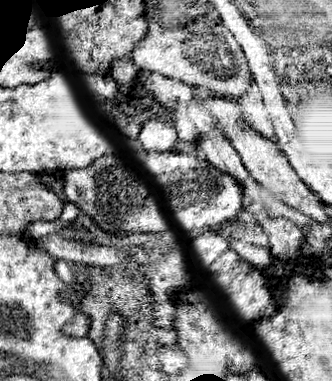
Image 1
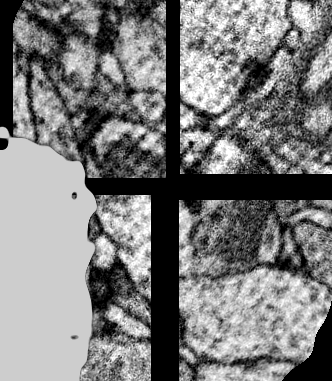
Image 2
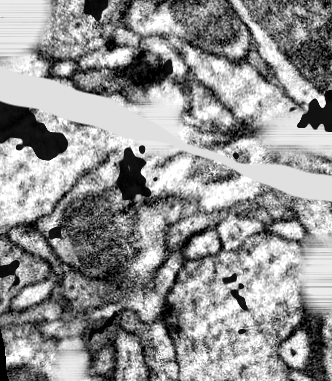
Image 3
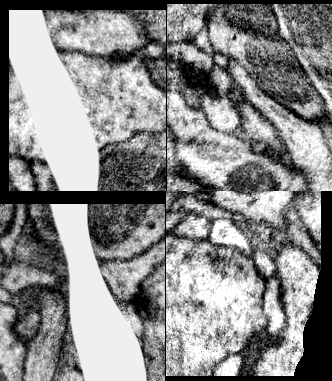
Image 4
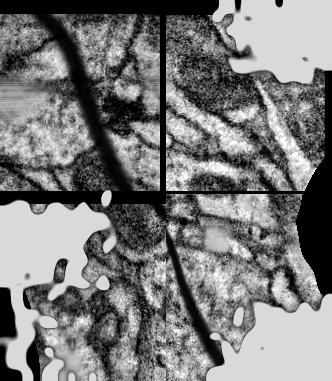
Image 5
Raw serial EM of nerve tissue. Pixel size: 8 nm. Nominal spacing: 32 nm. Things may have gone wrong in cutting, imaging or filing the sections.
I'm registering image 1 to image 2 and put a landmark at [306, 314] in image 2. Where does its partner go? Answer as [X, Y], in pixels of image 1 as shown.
[15, 136]

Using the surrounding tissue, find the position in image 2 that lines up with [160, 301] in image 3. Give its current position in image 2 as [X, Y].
[249, 104]

